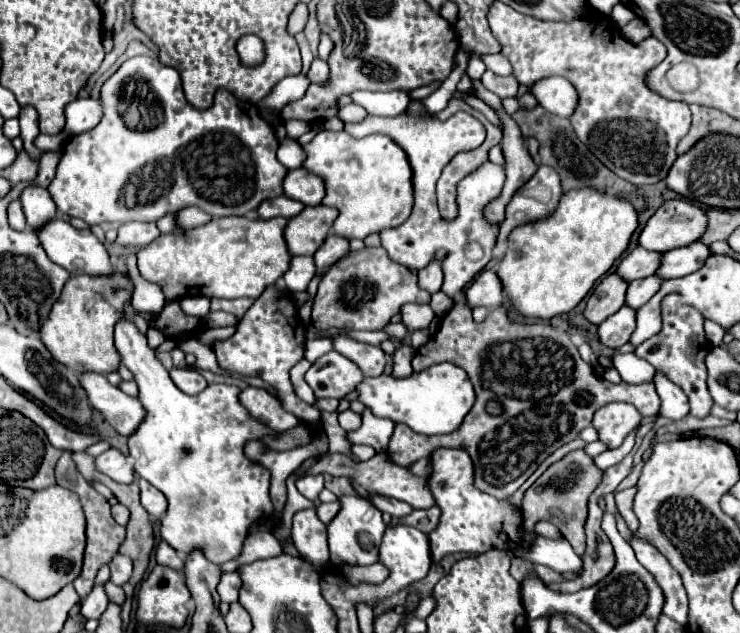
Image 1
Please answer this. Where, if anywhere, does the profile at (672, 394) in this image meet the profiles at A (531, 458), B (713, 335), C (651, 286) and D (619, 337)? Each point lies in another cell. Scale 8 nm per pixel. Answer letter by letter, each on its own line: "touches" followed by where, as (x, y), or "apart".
A: touches (659, 400)
B: apart
C: apart
D: apart

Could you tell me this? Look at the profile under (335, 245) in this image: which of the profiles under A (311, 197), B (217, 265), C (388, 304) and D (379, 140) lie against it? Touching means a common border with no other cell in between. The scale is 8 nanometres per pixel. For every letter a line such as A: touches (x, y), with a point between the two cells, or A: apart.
A: apart
B: apart
C: touches (337, 261)
D: touches (341, 235)

